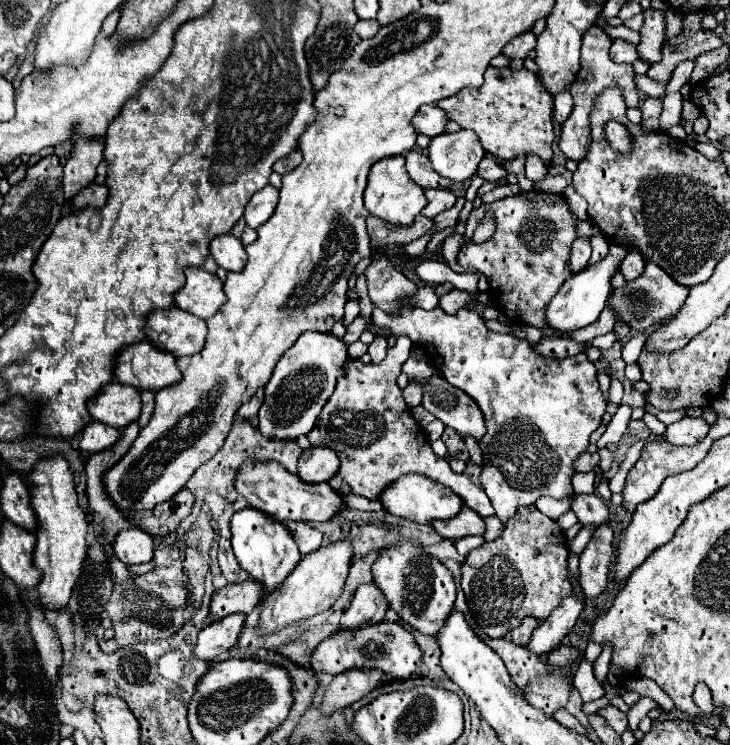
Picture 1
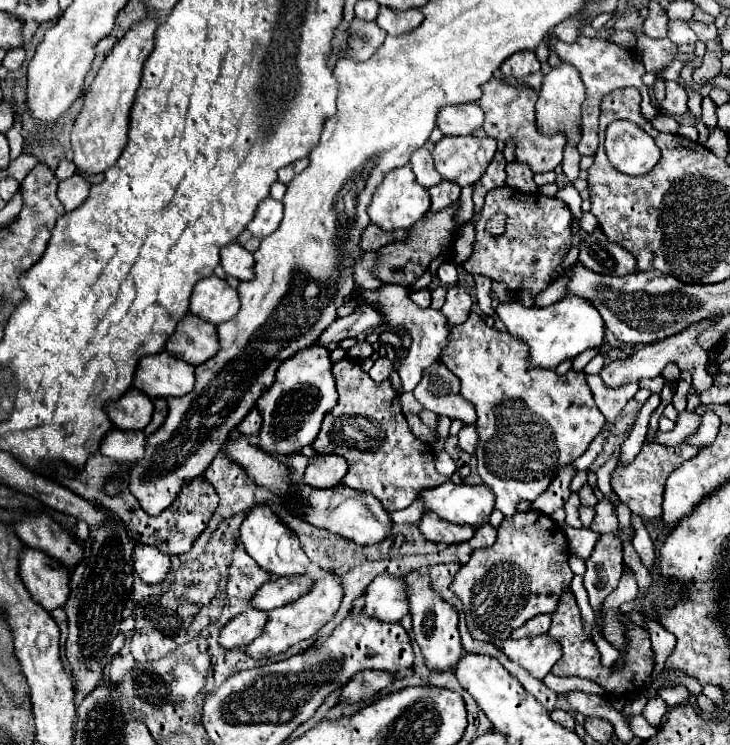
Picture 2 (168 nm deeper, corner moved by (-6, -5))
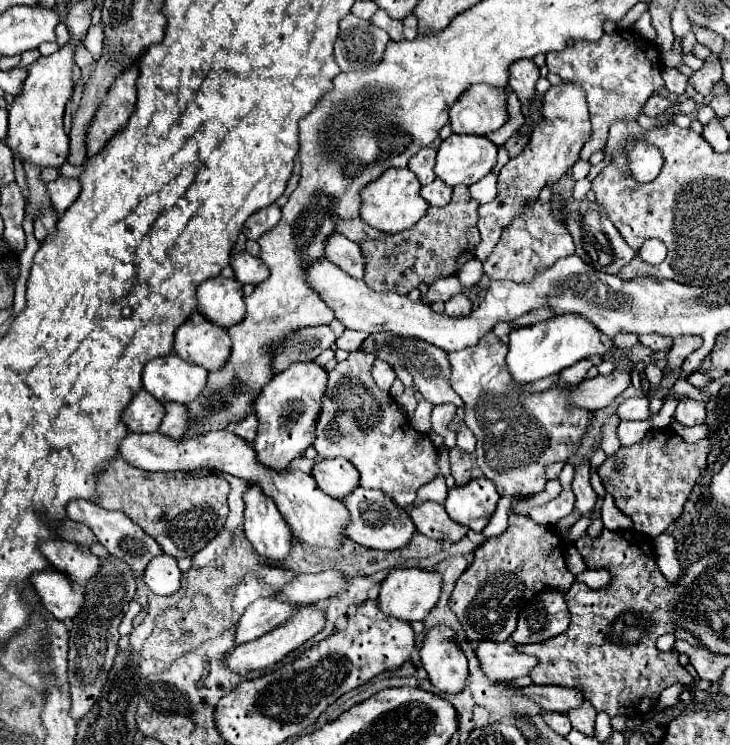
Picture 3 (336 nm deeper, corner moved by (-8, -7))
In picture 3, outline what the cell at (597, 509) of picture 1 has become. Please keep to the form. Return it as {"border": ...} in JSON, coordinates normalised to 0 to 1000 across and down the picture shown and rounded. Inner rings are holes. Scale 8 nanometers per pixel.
{"border":[[[799,620],[788,626],[788,642],[785,642],[785,660],[788,660],[788,693],[804,693],[815,682],[818,663],[812,660],[807,650],[807,620]]]}

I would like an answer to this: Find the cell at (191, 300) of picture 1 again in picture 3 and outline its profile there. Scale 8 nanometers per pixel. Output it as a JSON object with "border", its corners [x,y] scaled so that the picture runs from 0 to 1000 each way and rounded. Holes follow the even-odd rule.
{"border":[[[286,373],[270,387],[270,419],[303,440],[316,440],[336,427],[330,379],[322,373]]]}

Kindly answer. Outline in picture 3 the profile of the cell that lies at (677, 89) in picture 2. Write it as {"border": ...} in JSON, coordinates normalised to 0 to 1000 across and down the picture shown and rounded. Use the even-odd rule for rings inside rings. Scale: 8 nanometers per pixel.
{"border":[[[908,91],[908,107],[911,107],[911,118],[916,126],[927,126],[927,129],[938,126],[941,102],[927,97],[925,91]]]}

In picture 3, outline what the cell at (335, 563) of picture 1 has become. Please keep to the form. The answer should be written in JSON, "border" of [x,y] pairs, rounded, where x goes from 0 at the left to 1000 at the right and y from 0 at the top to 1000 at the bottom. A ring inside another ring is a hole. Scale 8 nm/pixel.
{"border":[[[412,813],[412,816],[407,816],[407,824],[401,830],[396,830],[396,835],[379,840],[374,848],[368,848],[352,859],[344,859],[338,864],[322,867],[322,872],[308,883],[308,891],[311,891],[311,897],[316,897],[319,902],[325,902],[330,907],[336,907],[344,899],[368,897],[374,891],[379,891],[382,886],[388,886],[396,875],[410,870],[418,859],[437,851],[442,846],[442,840],[445,840],[445,819],[437,819],[432,813]]]}

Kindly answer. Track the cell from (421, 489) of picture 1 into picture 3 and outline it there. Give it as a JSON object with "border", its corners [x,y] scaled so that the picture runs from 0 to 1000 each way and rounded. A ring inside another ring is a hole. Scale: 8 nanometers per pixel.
{"border":[[[656,642],[637,652],[618,655],[610,671],[610,685],[621,701],[634,703],[648,714],[659,714],[678,687],[684,668],[686,666],[681,663],[675,647]]]}

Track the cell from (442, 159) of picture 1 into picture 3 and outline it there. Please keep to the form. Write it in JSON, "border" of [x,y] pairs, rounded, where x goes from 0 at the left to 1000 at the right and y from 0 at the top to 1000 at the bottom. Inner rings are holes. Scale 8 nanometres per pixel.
{"border":[[[618,180],[599,201],[596,234],[615,250],[645,250],[673,231],[681,217],[681,196],[664,183]]]}

